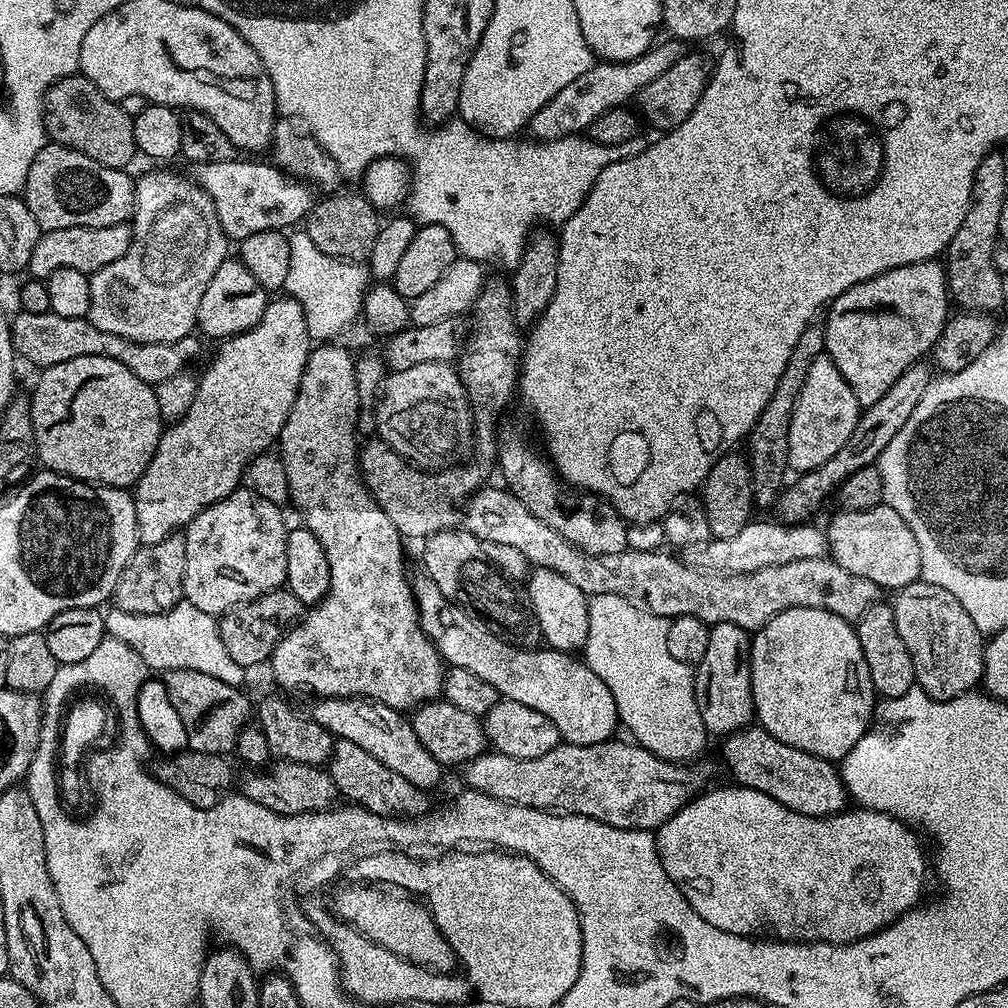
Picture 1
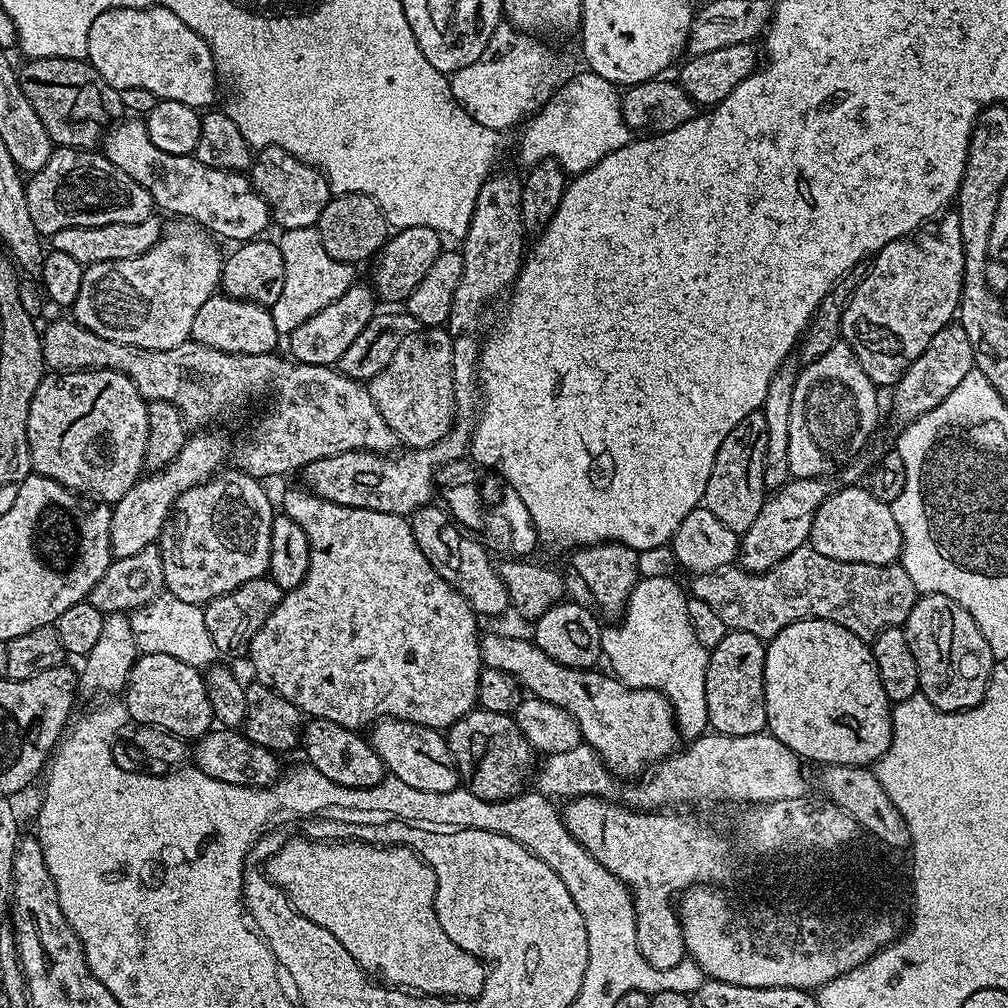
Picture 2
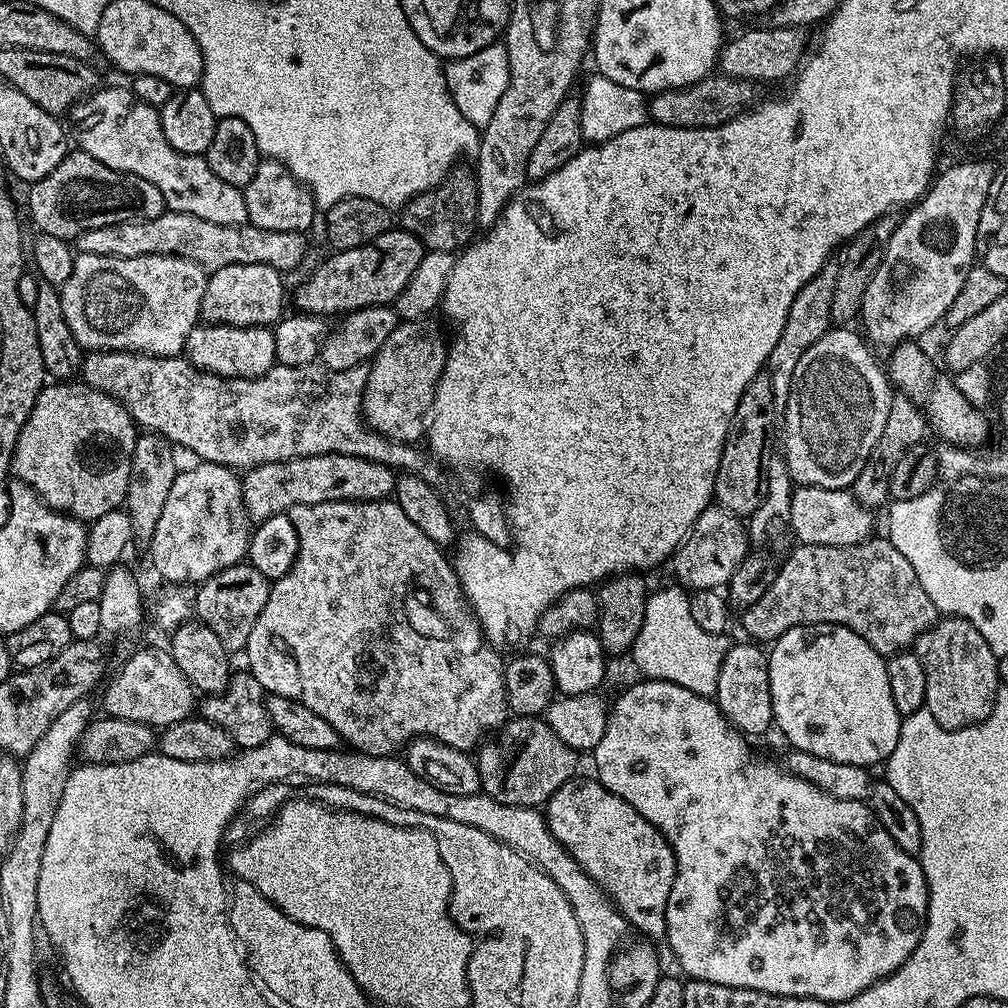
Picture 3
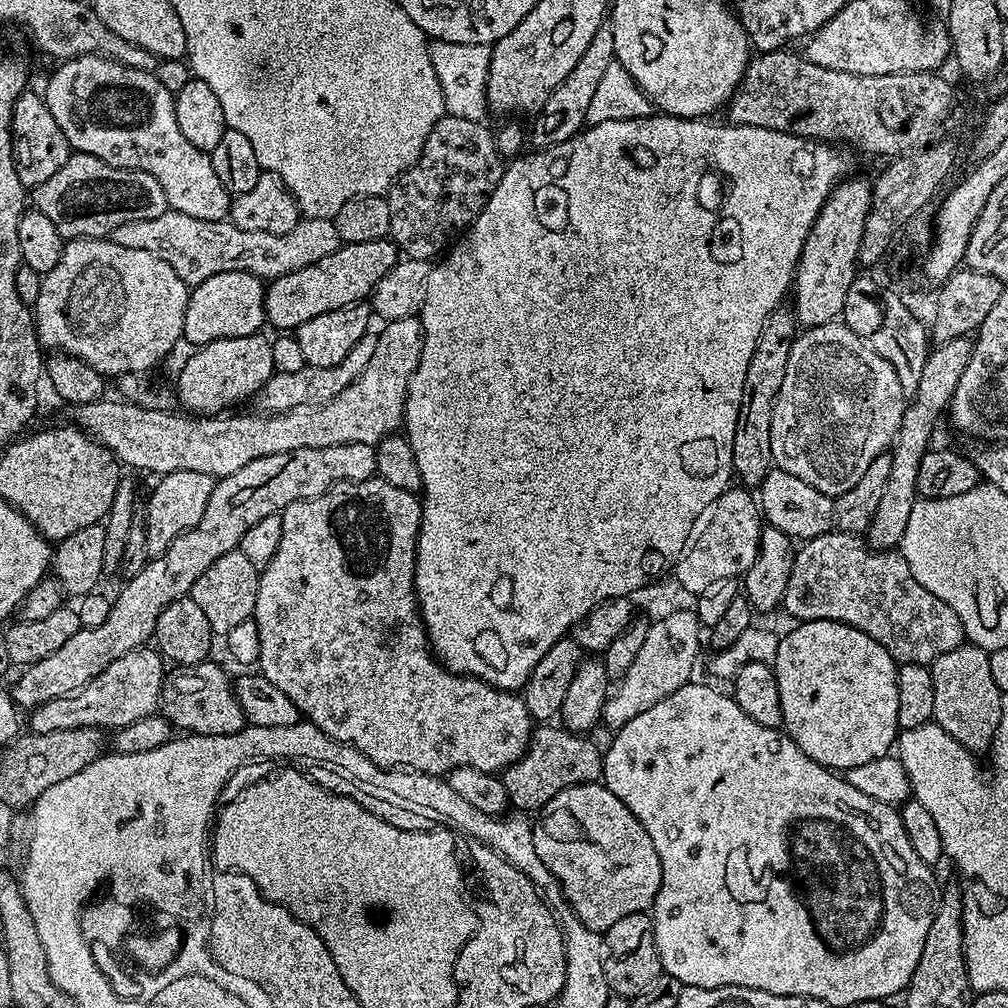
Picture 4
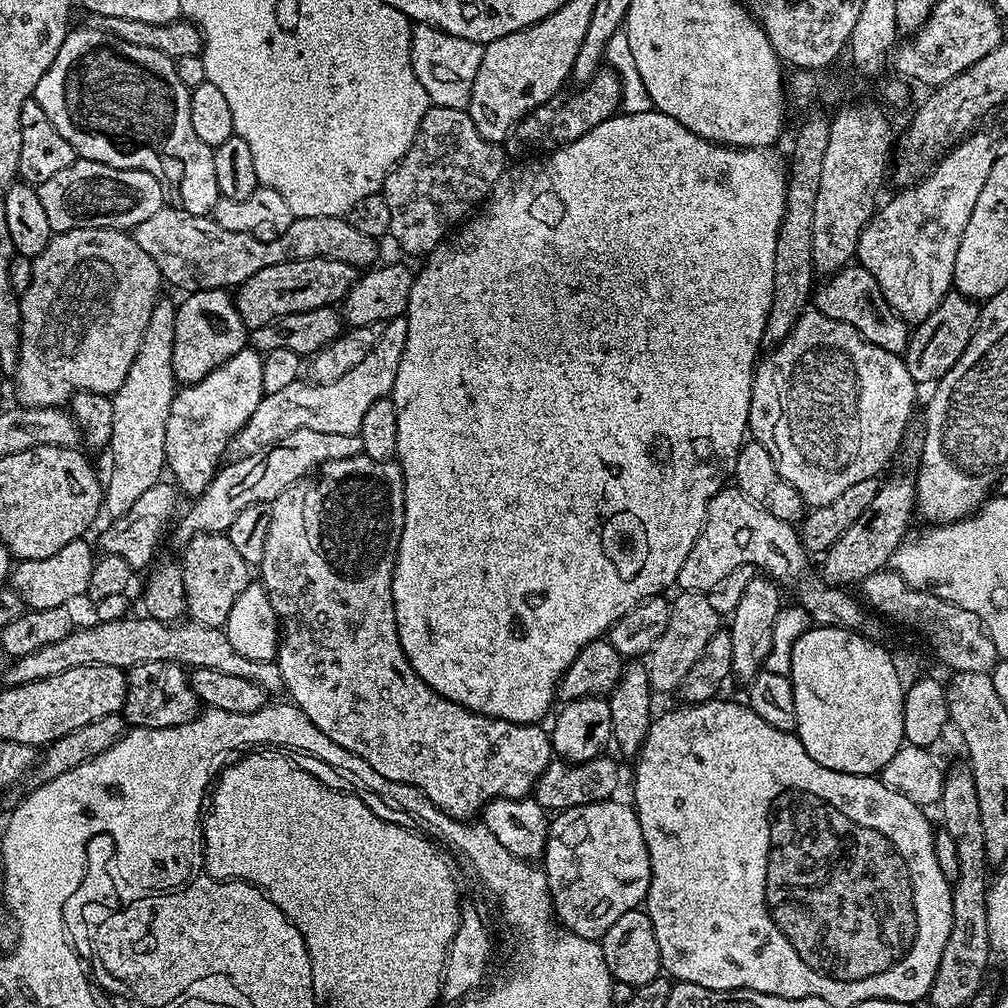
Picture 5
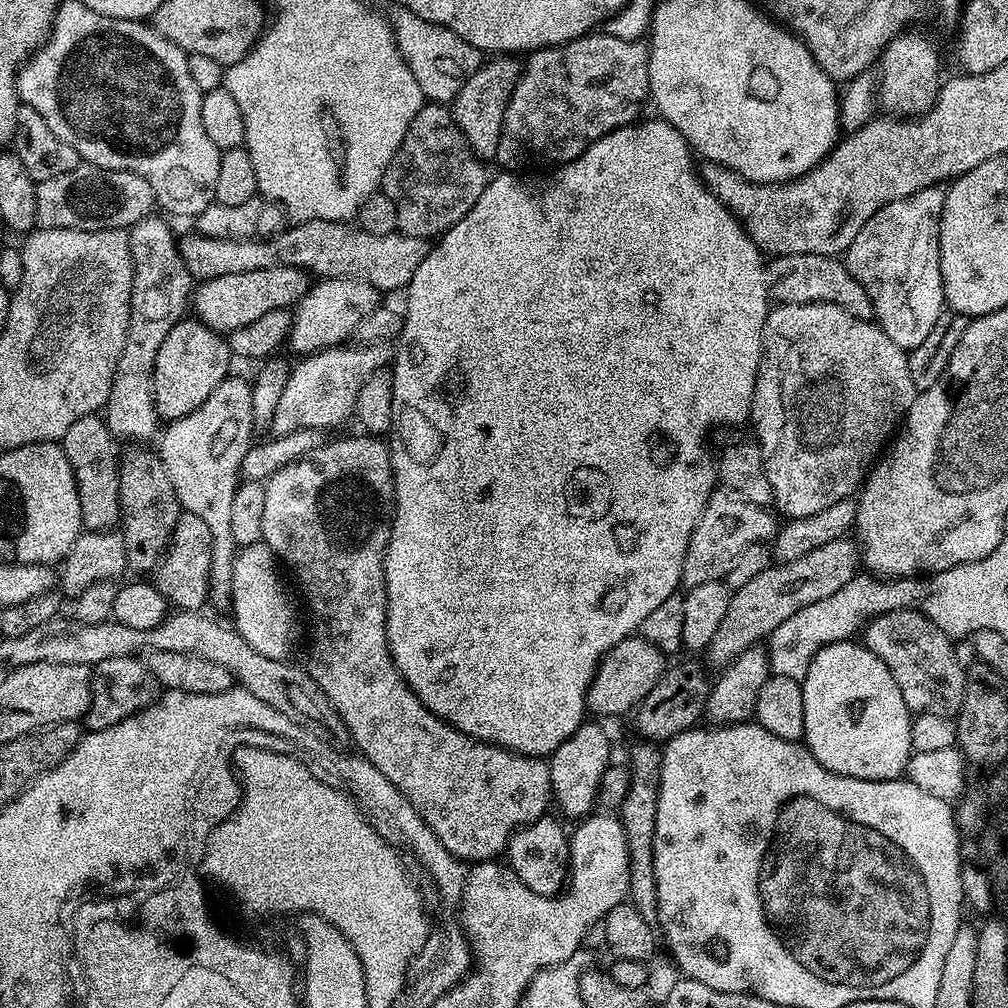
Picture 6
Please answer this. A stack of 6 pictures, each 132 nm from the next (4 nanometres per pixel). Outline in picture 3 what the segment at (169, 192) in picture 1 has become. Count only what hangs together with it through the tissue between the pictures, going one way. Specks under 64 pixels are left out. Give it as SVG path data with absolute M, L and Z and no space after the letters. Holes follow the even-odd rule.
M79 253L70 278L59 285L62 312L74 338L84 350L93 352L145 352L147 356L178 356L190 330L198 327L202 294L208 276L205 269L181 256L114 258Z

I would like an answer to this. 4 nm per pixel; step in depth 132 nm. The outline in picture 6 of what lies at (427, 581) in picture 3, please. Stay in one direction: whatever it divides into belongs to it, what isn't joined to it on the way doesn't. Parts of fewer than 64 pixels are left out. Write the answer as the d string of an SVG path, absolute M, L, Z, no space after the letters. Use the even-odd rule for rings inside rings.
M371 434L359 435L348 436L345 440L332 440L329 444L328 441L322 442L318 447L309 450L305 456L300 456L294 462L282 466L282 470L268 477L264 484L266 507L262 509L262 540L268 545L269 550L276 553L277 561L284 563L285 560L292 567L292 572L296 575L301 590L304 591L304 600L308 603L313 618L316 619L316 625L312 628L312 657L306 661L306 667L314 678L314 682L318 682L322 694L326 694L334 710L338 710L342 722L348 728L349 741L354 748L356 744L355 751L365 756L374 766L378 766L378 770L382 770L382 774L386 774L386 778L390 778L390 782L394 782L394 786L398 786L398 790L406 794L410 806L418 810L426 826L430 826L430 830L438 834L438 842L442 842L442 846L446 846L446 850L450 850L450 854L455 856L457 861L495 860L507 849L508 840L517 830L526 824L533 824L538 817L549 811L548 802L550 806L553 794L548 760L538 756L522 756L518 752L508 751L507 748L499 748L497 744L490 744L486 740L476 740L472 736L462 734L452 724L446 723L431 712L416 697L412 687L404 681L402 674L394 666L386 638L388 595L384 581L384 550L388 546L388 540L392 537L392 509L396 502L394 478L392 477L392 453L383 439Z

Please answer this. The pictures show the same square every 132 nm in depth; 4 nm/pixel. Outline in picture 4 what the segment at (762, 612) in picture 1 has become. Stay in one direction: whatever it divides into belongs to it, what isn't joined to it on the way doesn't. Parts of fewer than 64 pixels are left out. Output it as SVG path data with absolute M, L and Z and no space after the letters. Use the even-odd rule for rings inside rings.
M833 530L812 540L803 541L796 548L782 608L796 622L833 620L846 626L854 626L854 630L870 634L870 638L874 638L878 646L885 648L896 659L897 665L931 665L933 660L960 647L966 640L958 614L954 614L954 610L950 610L950 606L946 606L942 598L934 598L934 594L930 594L930 590L926 590L926 586L922 586L918 578L910 574L910 566L899 551L870 550L867 543L854 532Z

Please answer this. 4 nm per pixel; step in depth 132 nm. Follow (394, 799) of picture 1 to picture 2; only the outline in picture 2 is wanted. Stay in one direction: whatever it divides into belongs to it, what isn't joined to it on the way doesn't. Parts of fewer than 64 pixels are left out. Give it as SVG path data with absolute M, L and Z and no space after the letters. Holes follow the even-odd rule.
M309 719L302 728L302 748L307 763L318 770L318 774L326 774L330 782L338 782L338 786L351 788L369 788L378 786L386 775L382 758L372 749L371 743L364 740L359 731L346 726L338 726L338 722L329 720Z

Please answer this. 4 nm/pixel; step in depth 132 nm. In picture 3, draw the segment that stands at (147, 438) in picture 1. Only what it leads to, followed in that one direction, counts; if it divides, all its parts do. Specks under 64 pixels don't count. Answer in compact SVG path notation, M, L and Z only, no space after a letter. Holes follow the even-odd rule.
M52 382L38 394L34 410L30 410L30 418L26 418L26 426L22 426L18 434L11 475L29 484L54 511L91 522L123 505L137 435L136 421L110 394L94 390L83 382Z

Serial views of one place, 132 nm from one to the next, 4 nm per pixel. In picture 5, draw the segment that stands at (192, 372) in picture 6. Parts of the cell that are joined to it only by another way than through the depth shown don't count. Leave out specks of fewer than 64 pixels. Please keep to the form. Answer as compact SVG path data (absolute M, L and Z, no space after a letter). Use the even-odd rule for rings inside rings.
M215 288L214 290L202 290L201 292L190 292L183 297L184 301L179 301L176 310L176 321L174 322L174 358L172 365L174 366L174 374L176 375L176 383L180 386L193 384L194 382L202 382L202 378L206 378L206 374L213 372L218 366L222 366L222 362L226 362L230 358L234 358L234 354L238 354L249 343L250 329L242 322L242 318L236 309L236 302L233 293L226 288Z

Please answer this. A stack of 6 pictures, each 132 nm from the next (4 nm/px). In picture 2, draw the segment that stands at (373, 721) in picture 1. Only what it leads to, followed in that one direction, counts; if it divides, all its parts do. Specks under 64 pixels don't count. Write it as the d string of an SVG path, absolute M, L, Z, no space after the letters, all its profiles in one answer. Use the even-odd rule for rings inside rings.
M377 720L371 725L372 749L382 758L385 769L391 775L402 778L414 790L430 790L433 794L446 794L461 787L460 771L456 769L450 746L443 731L427 728L418 722L405 720Z

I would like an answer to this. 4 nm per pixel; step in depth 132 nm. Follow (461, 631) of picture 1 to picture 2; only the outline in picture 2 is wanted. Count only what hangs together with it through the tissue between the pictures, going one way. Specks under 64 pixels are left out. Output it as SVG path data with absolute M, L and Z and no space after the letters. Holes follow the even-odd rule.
M496 632L489 636L481 635L480 658L483 667L497 668L515 677L525 693L546 702L554 702L554 706L562 706L562 710L574 716L580 727L583 743L589 744L603 758L604 765L618 778L634 778L647 773L681 747L682 737L676 726L676 712L662 692L654 692L649 688L628 688L611 674L603 676L600 670L562 666L554 662L554 658L550 658L550 654L543 652L531 639L519 640L516 636L499 636Z

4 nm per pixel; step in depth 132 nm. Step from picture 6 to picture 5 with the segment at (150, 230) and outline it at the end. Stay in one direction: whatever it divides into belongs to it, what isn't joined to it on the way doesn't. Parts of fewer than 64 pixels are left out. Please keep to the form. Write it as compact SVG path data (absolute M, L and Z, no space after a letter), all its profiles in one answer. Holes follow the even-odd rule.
M167 298L157 300L154 310L150 314L150 322L146 322L146 330L142 334L142 342L138 346L138 354L134 354L134 362L130 362L130 370L126 373L126 382L122 382L122 386L118 386L118 390L111 393L113 402L113 434L110 443L110 451L112 450L112 473L106 476L106 483L102 488L102 508L105 513L109 512L109 517L115 518L126 514L126 510L130 510L130 506L134 506L134 502L138 502L138 498L142 498L142 494L146 494L146 490L155 488L161 483L162 477L165 475L166 465L164 463L164 447L166 446L166 418L170 418L170 406L172 399L176 396L178 385L176 383L176 375L174 374L174 366L172 359L174 358L174 322L176 321L177 305L171 304Z

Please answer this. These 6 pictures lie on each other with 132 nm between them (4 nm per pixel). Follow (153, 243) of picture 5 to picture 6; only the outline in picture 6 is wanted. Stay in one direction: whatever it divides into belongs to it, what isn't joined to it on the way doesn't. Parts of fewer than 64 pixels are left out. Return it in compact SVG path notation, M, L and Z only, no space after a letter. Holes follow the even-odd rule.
M311 220L288 226L285 232L269 240L227 240L191 234L179 241L180 257L186 262L193 281L222 278L222 274L246 274L246 270L266 270L270 266L294 266L313 277L345 276L370 282L370 286L388 294L395 288L407 289L414 270L428 256L429 241L423 236L406 236L394 231L389 236L366 234L355 223L343 220Z

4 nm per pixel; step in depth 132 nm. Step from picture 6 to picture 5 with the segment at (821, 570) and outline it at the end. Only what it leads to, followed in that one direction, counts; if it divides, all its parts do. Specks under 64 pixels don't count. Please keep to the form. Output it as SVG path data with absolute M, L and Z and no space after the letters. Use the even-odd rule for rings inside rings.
M908 475L896 476L888 481L885 479L866 514L862 514L862 518L858 518L858 522L854 522L854 526L850 526L850 530L846 530L846 534L842 534L842 538L838 538L838 542L834 542L834 546L823 553L823 583L828 586L856 586L870 574L885 571L891 565L894 550L898 550L898 546L909 535L908 523L912 516L914 520L915 509L916 486L913 477Z

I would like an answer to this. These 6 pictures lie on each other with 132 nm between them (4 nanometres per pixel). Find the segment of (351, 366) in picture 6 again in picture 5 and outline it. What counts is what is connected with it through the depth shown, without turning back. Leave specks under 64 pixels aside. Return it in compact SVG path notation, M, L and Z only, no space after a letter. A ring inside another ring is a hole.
M399 316L384 324L382 334L374 350L349 370L329 384L315 382L297 382L277 392L269 392L258 402L258 410L250 414L246 426L238 430L238 434L230 442L226 453L229 461L250 458L254 454L264 452L272 444L277 444L286 434L294 434L294 430L322 430L322 434L357 434L362 426L362 418L366 418L366 410L374 406L374 402L391 397L394 378L398 378L398 366L402 362L402 350L406 350L406 330L408 322Z

